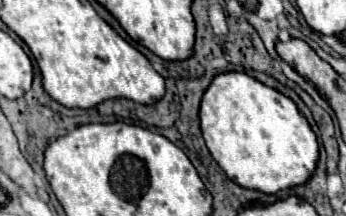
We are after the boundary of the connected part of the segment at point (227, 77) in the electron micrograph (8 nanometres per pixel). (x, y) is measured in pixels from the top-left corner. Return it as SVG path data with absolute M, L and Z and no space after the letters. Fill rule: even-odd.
M224 72L212 78L200 102L200 128L212 158L218 162L224 174L242 188L276 194L282 188L306 182L318 160L316 134L296 104L278 90L264 86L256 78L242 72Z

